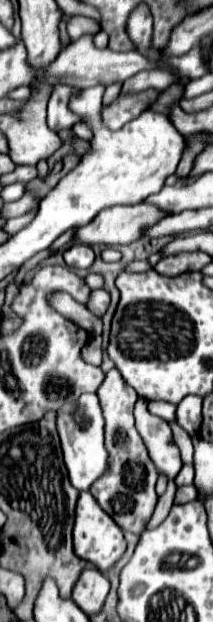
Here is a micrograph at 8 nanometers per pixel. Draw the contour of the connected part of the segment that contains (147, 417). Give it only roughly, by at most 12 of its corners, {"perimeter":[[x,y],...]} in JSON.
{"perimeter":[[135,405],[137,431],[157,471],[173,481],[181,471],[169,423]]}

